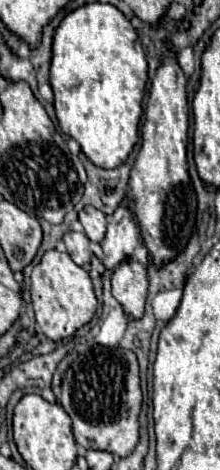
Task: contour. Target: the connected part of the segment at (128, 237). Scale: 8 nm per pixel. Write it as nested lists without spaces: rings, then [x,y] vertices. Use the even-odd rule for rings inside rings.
[[[124,201],[118,207],[118,211],[114,211],[114,215],[110,217],[108,233],[102,241],[104,267],[116,269],[122,261],[130,259],[136,243],[138,243],[138,227],[136,227],[130,211],[126,211],[126,201]]]

